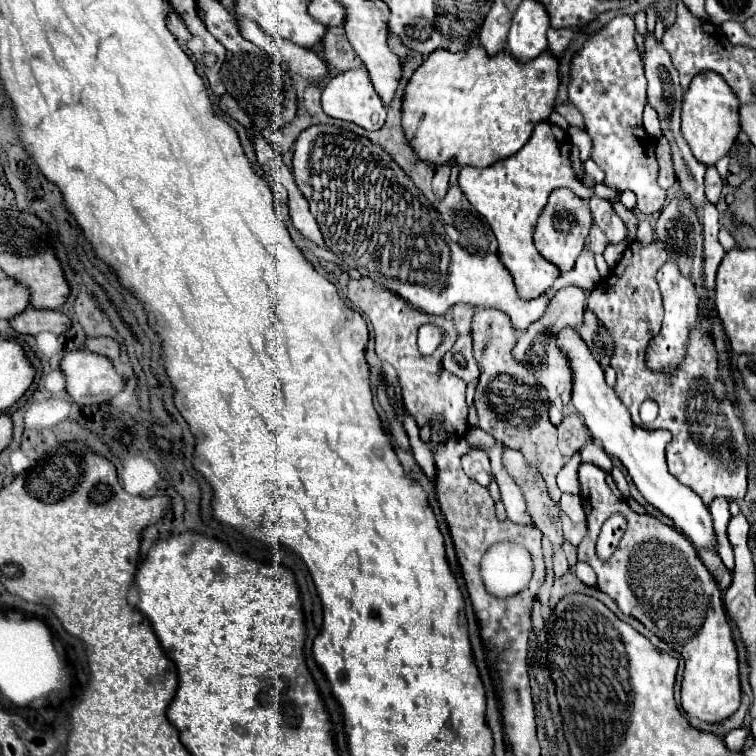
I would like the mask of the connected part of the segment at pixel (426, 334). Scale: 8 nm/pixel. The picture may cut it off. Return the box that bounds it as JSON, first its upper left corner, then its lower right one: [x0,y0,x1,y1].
[418,324,442,354]

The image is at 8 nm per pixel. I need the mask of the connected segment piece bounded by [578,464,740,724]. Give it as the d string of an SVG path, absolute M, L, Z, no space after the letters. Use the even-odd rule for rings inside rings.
M582 464L578 470L578 480L580 480L582 506L584 506L586 520L588 520L588 534L578 544L578 560L586 562L594 568L596 578L598 578L598 588L602 592L606 592L608 596L612 596L624 614L628 610L630 616L638 618L650 632L654 632L656 636L662 636L670 648L674 648L676 652L680 652L684 656L686 666L684 666L684 678L682 678L682 688L680 688L684 712L692 718L698 718L702 722L710 722L710 724L730 718L740 706L738 654L736 654L728 618L726 618L726 612L724 612L724 606L720 600L720 590L718 590L716 582L712 580L712 576L708 574L708 570L696 558L696 550L692 548L692 544L688 544L688 538L682 532L678 532L676 528L666 526L648 514L638 516L636 512L632 512L630 506L626 504L626 498L622 496L622 492L618 490L618 486L614 484L614 480L608 472L596 468L594 464ZM612 514L622 514L628 520L628 526L626 526L626 532L624 532L616 552L612 554L612 558L608 562L602 562L602 560L598 560L594 546L596 546L600 528Z

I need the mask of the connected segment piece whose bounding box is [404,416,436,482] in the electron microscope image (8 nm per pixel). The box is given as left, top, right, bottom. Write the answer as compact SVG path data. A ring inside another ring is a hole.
M410 416L404 418L404 428L406 428L408 436L410 436L410 446L412 446L412 454L414 454L416 462L420 464L420 468L428 476L428 480L434 482L436 480L436 464L434 464L434 454L432 454L430 446L422 444L420 428L416 426L416 422Z

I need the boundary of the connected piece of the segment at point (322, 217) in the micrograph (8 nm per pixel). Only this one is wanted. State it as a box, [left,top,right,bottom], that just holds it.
[292,124,558,330]

